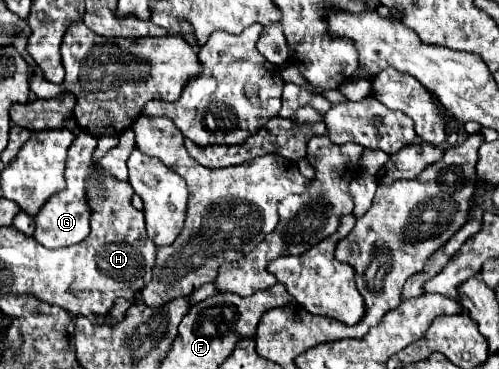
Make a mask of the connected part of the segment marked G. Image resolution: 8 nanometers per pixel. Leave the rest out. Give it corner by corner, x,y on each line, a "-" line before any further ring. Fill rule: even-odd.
81,131
75,139
75,143
69,149
67,155
67,169
65,169
65,181
67,187
61,193
55,193
41,209
39,215
35,215
35,233
33,237
48,249
55,247
67,247
83,241
89,235
89,219
91,219
91,207
87,205
87,179
93,171
93,153
95,153
97,137
87,135
87,131

